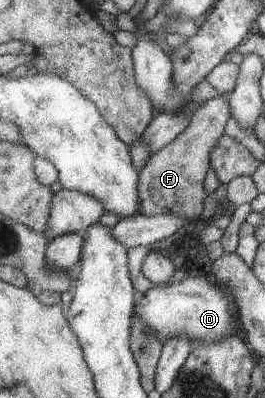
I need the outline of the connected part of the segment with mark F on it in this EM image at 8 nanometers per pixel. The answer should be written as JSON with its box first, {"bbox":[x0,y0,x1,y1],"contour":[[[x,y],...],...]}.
{"bbox":[140,95,232,222],"contour":[[[223,95],[207,100],[194,113],[192,124],[167,147],[152,153],[147,165],[140,171],[140,213],[146,216],[181,214],[201,222],[207,193],[203,189],[205,177],[211,167],[210,155],[225,135],[225,125],[232,117],[232,105]]]}

